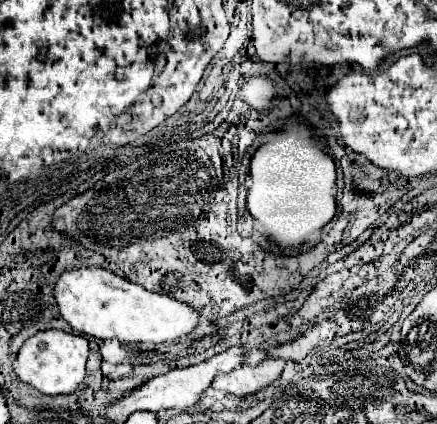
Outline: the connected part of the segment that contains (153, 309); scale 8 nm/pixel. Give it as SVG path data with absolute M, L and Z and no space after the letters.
M74 268L64 272L54 288L62 318L80 334L98 340L120 342L168 342L194 332L200 324L200 308L150 292L104 268Z

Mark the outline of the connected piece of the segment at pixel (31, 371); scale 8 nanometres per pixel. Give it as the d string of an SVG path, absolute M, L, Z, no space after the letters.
M46 330L46 332L38 332L36 336L28 338L22 344L14 360L14 372L24 384L40 390L42 394L48 396L70 394L84 380L86 360L88 360L88 340L84 336L66 334L60 330Z

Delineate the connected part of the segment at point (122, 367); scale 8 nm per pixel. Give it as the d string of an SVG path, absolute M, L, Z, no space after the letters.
M102 362L102 374L110 380L118 380L118 378L124 378L128 374L132 374L132 366L130 364L108 364L108 362Z

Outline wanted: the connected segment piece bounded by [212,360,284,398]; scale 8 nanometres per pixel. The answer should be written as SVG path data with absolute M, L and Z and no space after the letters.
M262 360L256 366L244 364L230 374L216 376L212 386L232 396L244 398L244 396L256 394L260 388L270 386L274 380L280 378L282 370L284 370L284 360Z

